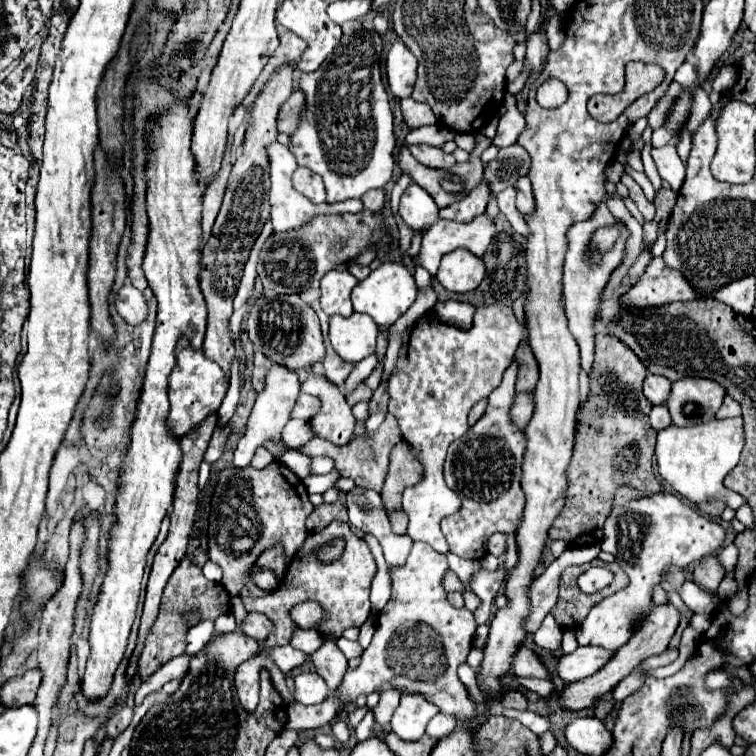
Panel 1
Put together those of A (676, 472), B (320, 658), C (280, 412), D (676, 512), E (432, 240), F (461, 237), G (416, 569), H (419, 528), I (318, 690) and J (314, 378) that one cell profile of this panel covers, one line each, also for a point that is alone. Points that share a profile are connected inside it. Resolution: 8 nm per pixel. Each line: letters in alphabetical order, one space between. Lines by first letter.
A
B
C
D
E F
G
H
I
J

